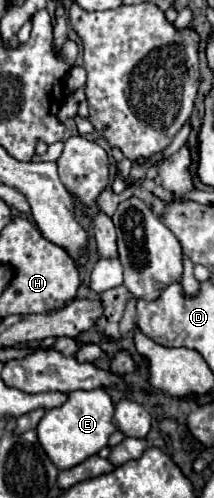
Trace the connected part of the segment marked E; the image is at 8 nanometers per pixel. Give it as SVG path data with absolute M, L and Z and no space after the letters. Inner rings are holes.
M105 388L69 392L69 398L61 406L45 412L37 426L37 436L53 464L61 470L67 470L75 464L81 464L89 456L97 454L103 446L107 446L109 436L117 430L117 426L113 424L113 414L115 404Z

